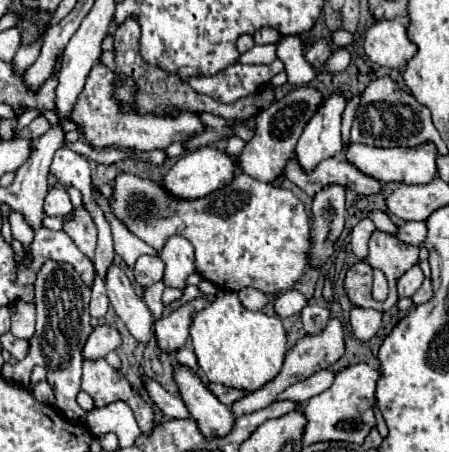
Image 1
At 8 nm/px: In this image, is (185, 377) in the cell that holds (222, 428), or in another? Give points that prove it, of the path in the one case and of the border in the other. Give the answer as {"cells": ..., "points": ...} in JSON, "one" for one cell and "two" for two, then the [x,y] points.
{"cells":"one","points":[[218,423],[207,402]]}

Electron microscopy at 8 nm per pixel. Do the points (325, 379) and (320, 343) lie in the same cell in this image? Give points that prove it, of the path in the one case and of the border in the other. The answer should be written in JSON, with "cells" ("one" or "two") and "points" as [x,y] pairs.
{"cells":"two","points":[[276,401],[276,397],[285,388],[301,382],[305,378],[309,378],[309,376],[319,372],[319,370],[327,369]]}

